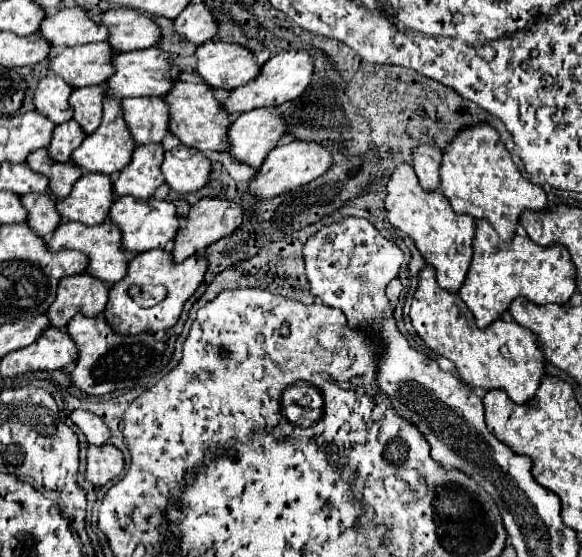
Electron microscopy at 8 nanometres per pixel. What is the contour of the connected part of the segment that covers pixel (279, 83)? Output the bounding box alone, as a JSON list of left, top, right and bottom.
[224,50,314,118]

